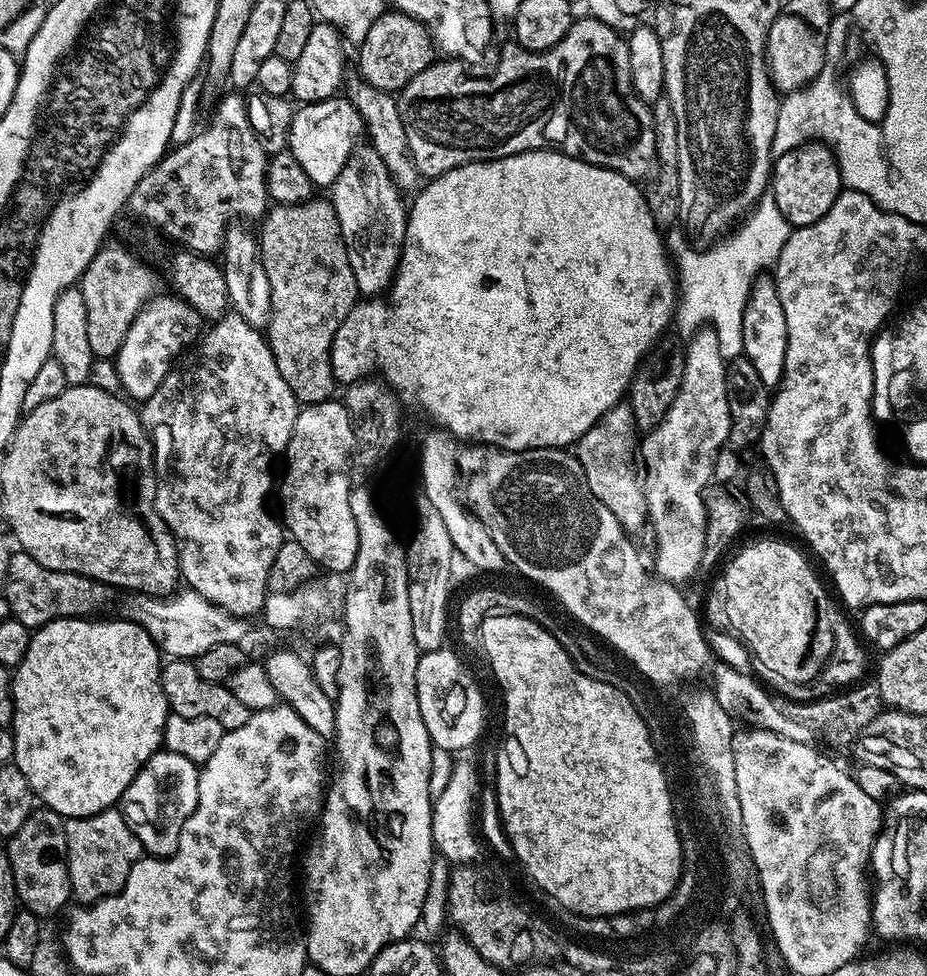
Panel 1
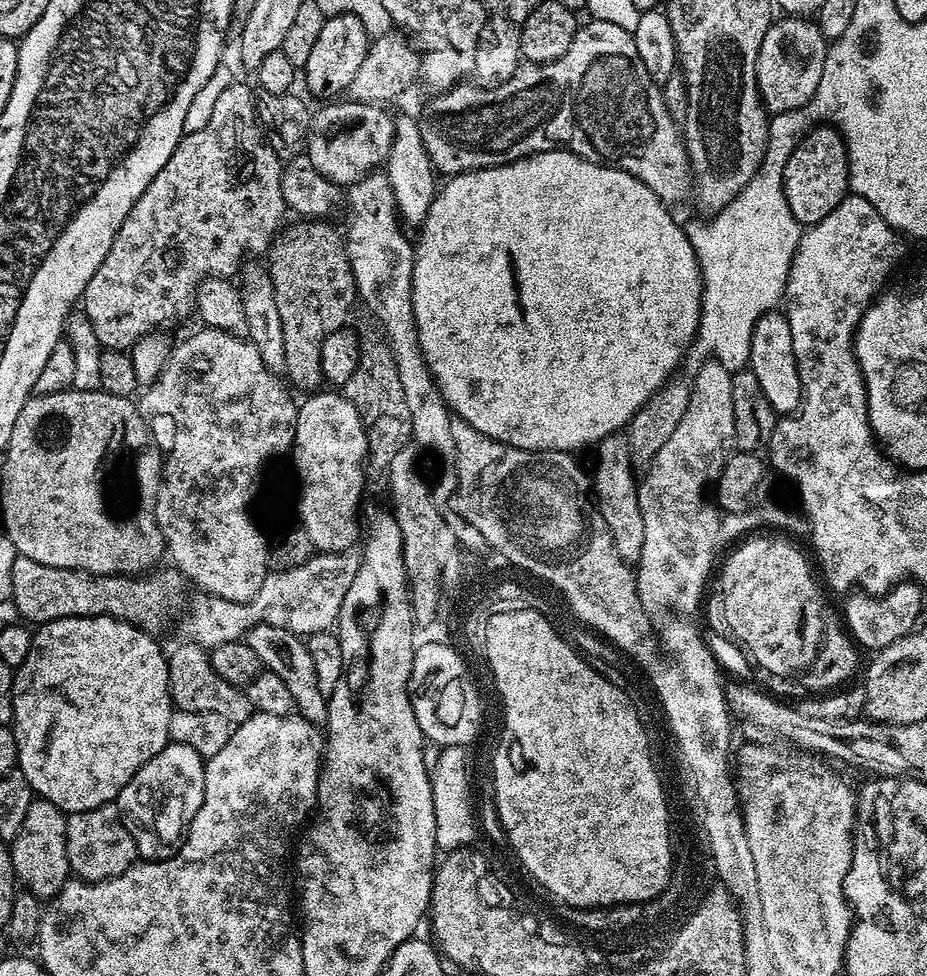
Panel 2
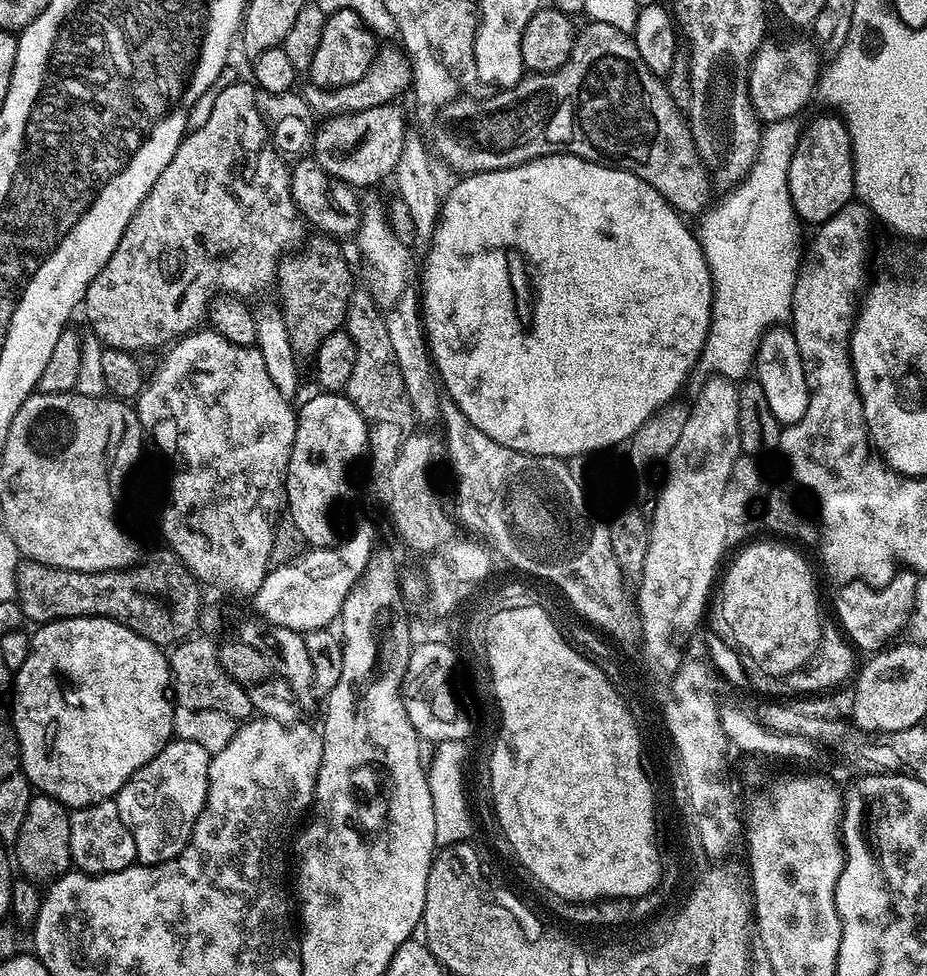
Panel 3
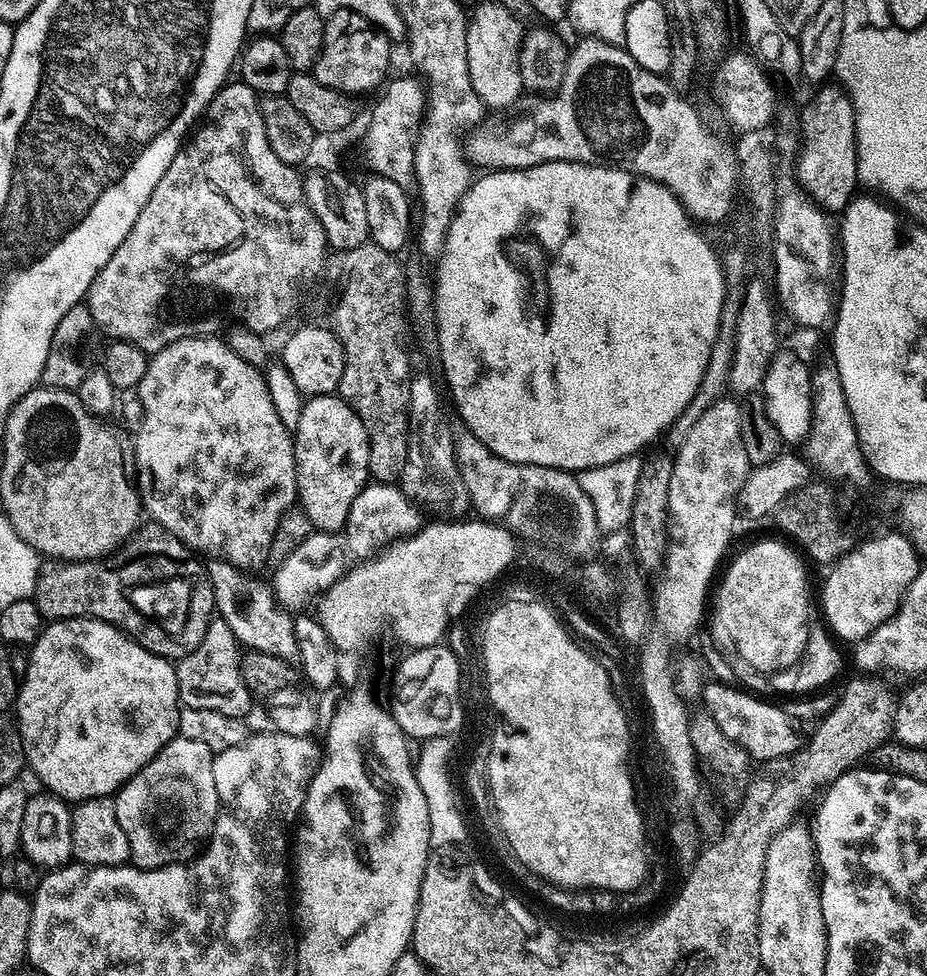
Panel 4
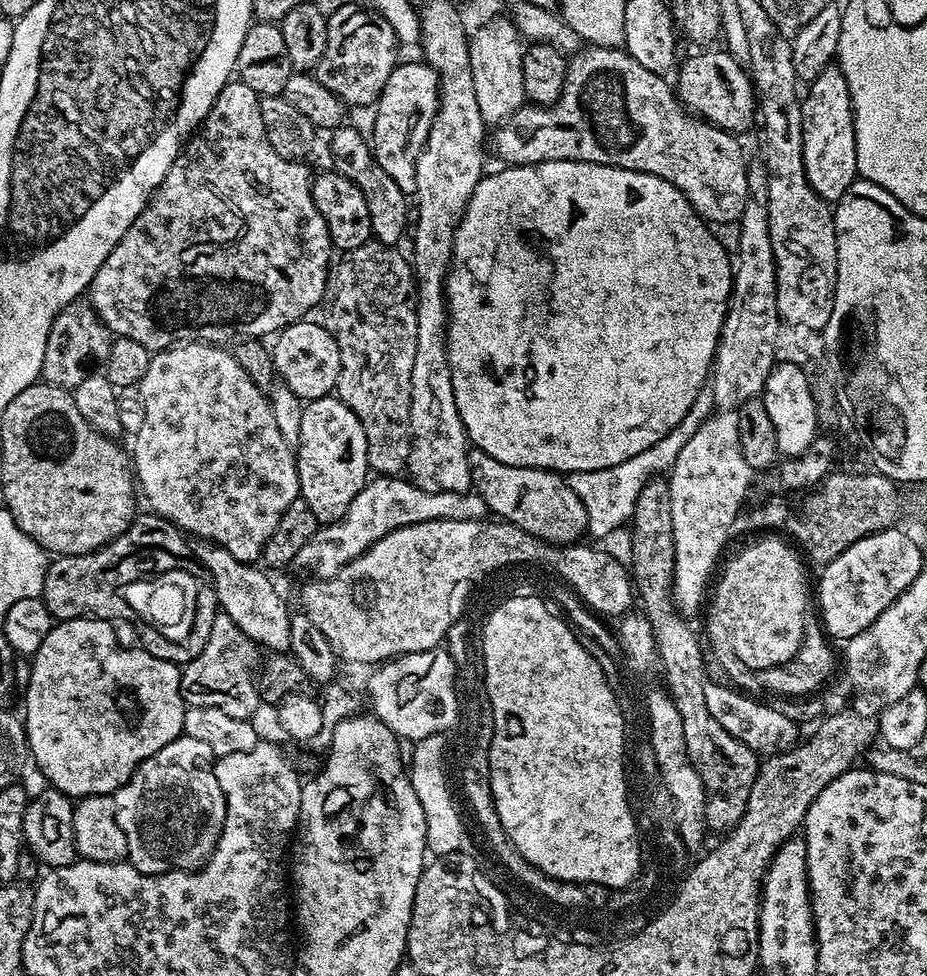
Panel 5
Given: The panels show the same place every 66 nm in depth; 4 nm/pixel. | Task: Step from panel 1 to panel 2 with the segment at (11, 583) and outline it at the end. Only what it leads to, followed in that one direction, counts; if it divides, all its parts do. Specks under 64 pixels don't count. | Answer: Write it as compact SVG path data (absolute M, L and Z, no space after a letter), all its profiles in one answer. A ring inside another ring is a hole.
M17 555L12 567L12 594L14 606L20 612L20 620L32 626L48 624L51 620L74 618L75 616L109 616L115 620L124 620L133 624L153 638L168 628L168 614L173 610L172 595L176 592L178 572L175 567L168 566L165 572L153 571L151 574L139 576L91 576L89 572L79 572L77 568L59 568L58 566L42 566L42 562L34 562L34 558Z

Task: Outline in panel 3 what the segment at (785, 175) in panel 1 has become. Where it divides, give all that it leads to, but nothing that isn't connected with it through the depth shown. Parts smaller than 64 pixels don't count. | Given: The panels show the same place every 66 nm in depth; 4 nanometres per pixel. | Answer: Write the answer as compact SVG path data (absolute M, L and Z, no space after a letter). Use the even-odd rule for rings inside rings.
M839 115L816 116L808 125L800 128L800 136L796 139L796 149L788 163L788 182L786 196L791 207L811 226L825 224L834 214L838 214L853 203L856 183L854 182L854 166L852 165L852 139L848 126Z

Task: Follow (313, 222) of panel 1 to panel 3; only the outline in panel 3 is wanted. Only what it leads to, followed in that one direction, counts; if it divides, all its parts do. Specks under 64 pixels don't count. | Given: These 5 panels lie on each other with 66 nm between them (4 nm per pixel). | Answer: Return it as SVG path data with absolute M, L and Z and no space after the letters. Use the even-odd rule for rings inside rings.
M332 238L316 239L320 240L314 241L308 249L305 247L299 255L292 258L297 260L289 259L278 272L281 304L278 311L284 317L289 342L297 354L315 353L323 340L345 327L344 315L348 309L348 299L354 291L352 272L336 245L339 243Z

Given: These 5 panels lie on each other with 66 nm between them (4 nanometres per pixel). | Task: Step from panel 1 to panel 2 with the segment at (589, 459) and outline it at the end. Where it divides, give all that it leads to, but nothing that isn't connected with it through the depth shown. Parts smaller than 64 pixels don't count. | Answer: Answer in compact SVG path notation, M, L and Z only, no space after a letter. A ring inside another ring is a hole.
M624 434L607 436L605 440L595 445L594 452L596 452L596 477L593 478L592 484L596 487L595 499L598 501L600 517L610 530L614 550L618 550L625 564L639 565L642 542L646 542L646 526L642 522L638 476L632 466L628 437Z

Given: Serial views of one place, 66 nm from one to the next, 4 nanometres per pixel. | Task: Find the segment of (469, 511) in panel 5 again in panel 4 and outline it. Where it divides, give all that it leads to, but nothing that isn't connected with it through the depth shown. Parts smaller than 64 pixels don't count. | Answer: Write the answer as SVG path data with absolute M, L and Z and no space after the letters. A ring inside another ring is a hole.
M369 482L354 498L348 521L338 532L313 531L312 535L281 564L275 565L276 577L270 587L276 593L276 602L287 610L304 610L308 603L334 586L357 564L375 557L397 539L398 534L409 531L412 524L413 503L396 484Z

